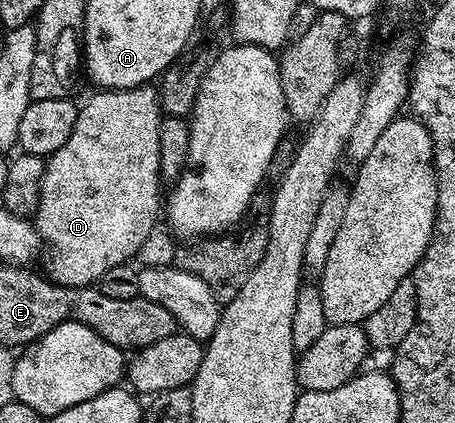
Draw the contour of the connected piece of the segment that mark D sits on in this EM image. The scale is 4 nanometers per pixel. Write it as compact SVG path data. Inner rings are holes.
M154 85L134 86L128 90L104 90L100 89L99 94L95 94L87 103L79 106L77 124L73 124L73 132L69 132L69 140L57 148L46 159L43 167L43 180L41 182L41 196L39 197L39 207L35 210L33 221L35 228L39 232L40 239L49 249L55 253L55 259L51 262L49 277L57 286L89 286L98 283L105 272L114 266L122 266L130 263L138 255L141 244L145 236L154 228L161 218L161 194L159 198L159 124L161 121L161 111L159 108L159 92Z

